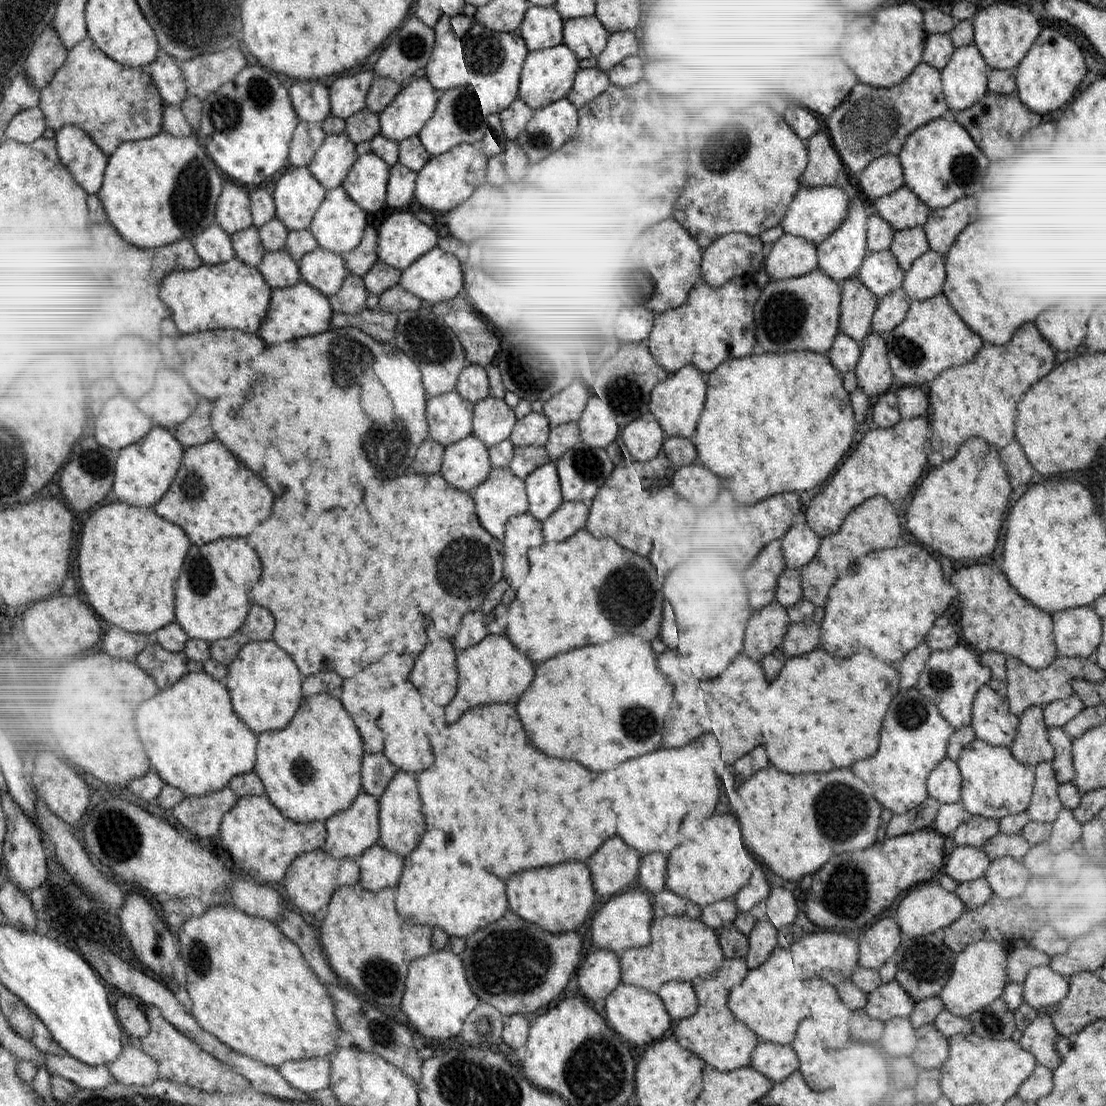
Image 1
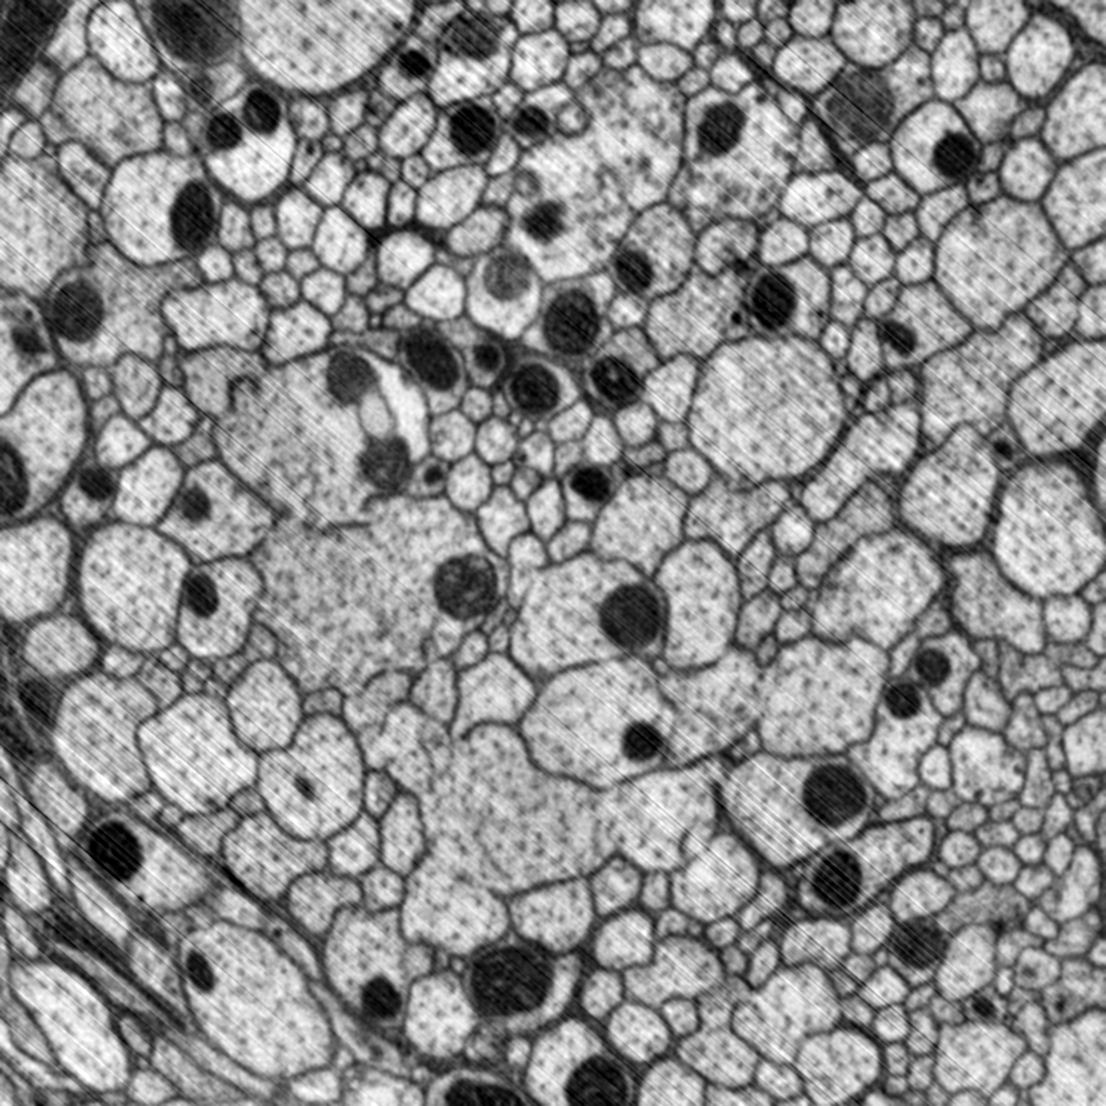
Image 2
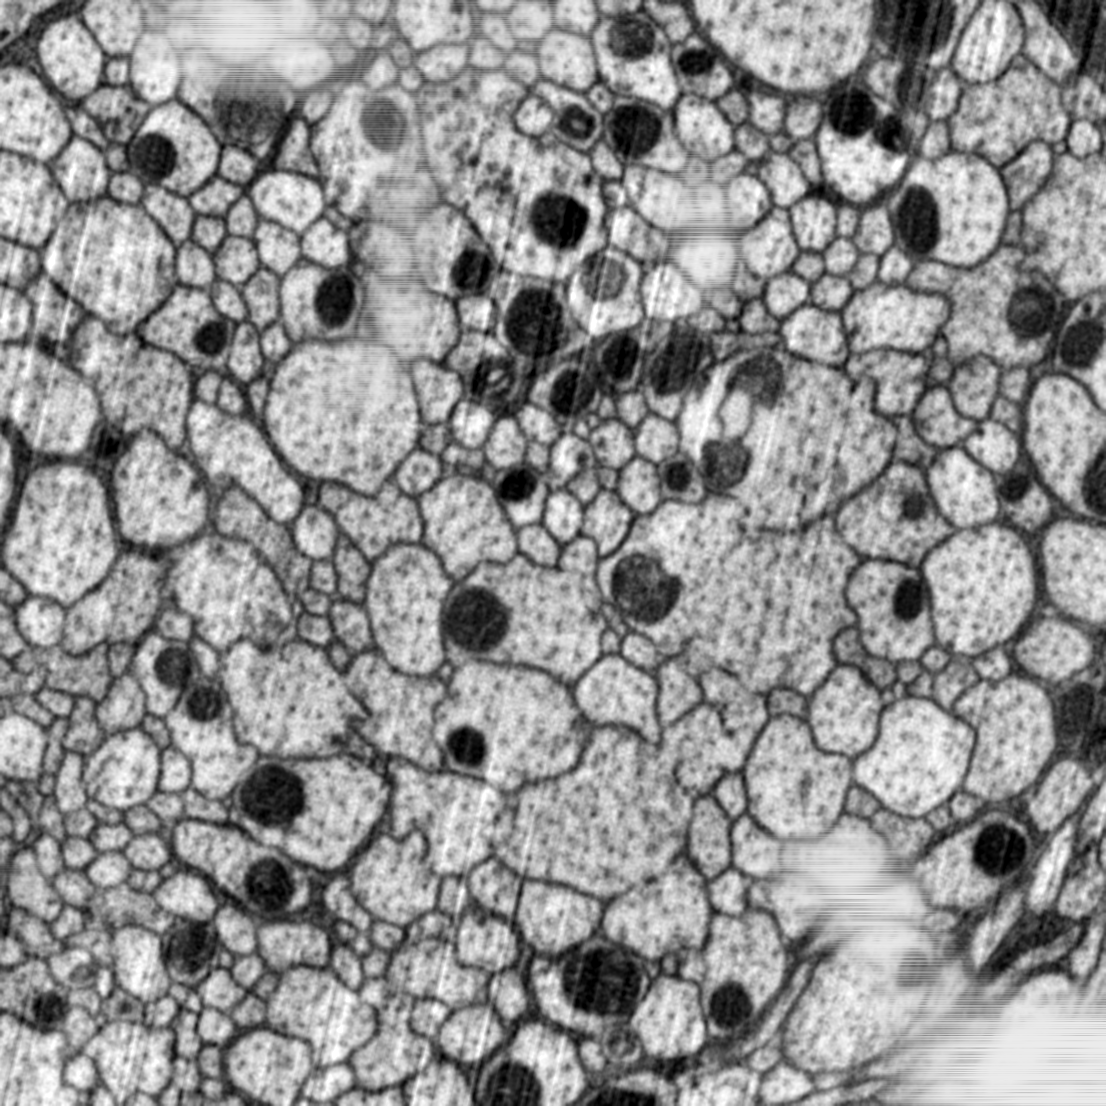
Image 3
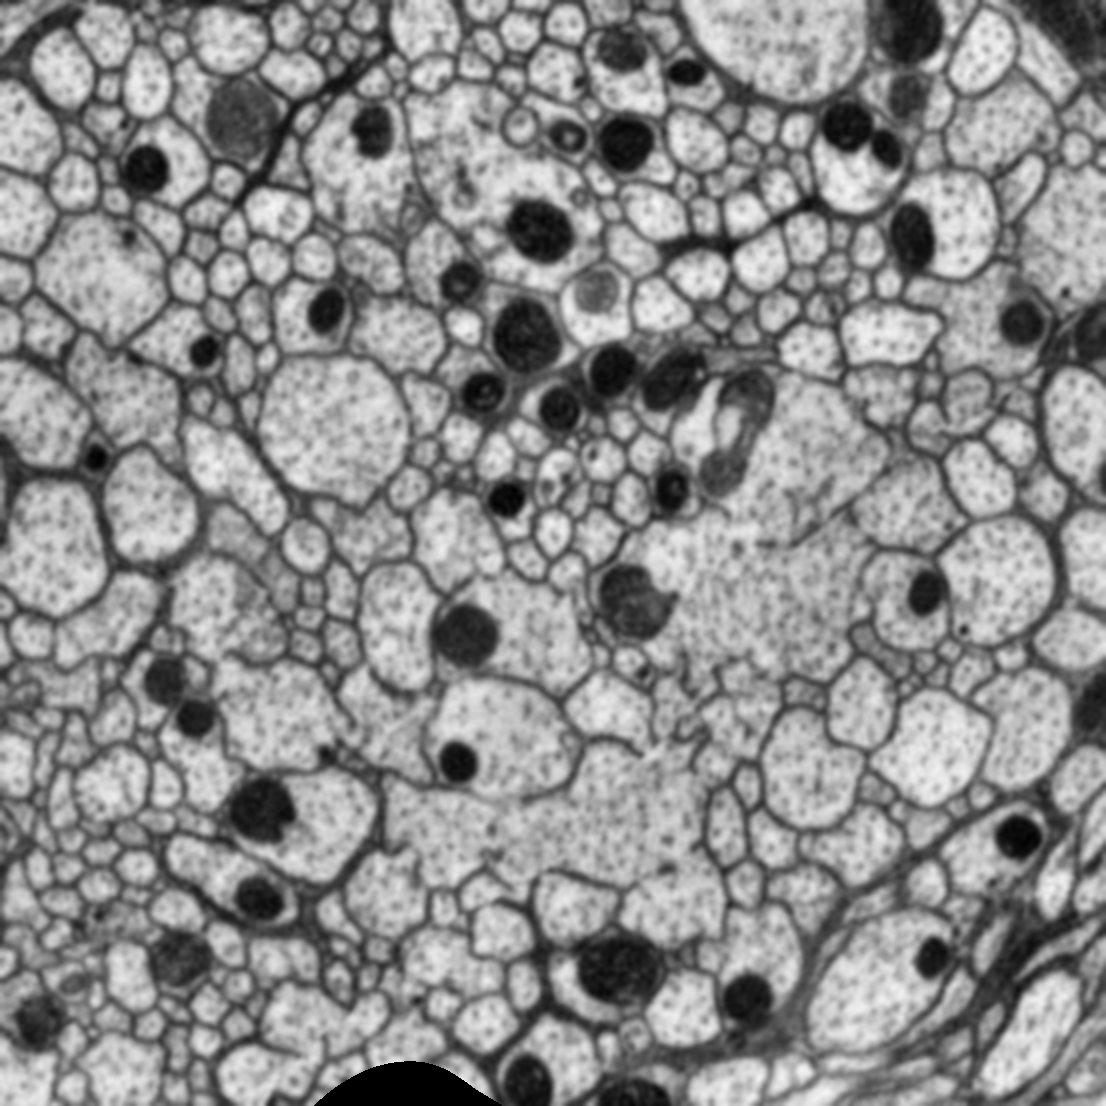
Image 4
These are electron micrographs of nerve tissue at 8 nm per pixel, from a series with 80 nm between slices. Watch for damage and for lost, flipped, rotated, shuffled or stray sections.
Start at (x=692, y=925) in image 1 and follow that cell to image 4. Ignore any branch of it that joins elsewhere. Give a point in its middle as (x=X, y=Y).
(x=445, y=958)

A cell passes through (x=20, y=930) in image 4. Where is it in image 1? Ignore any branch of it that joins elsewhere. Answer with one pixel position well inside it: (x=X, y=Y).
(x=1086, y=953)

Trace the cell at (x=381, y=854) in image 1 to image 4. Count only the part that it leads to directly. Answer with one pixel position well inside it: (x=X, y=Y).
(x=748, y=883)

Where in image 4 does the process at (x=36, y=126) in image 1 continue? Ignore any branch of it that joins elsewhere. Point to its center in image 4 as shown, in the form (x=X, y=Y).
(x=1076, y=148)

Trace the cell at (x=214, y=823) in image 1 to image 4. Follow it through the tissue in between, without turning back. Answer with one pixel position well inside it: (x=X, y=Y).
(x=925, y=829)

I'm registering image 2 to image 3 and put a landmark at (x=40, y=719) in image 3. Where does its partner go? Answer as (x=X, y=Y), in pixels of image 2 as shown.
(x=1065, y=719)

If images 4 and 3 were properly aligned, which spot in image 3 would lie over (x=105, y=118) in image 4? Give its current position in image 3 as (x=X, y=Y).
(x=117, y=106)

